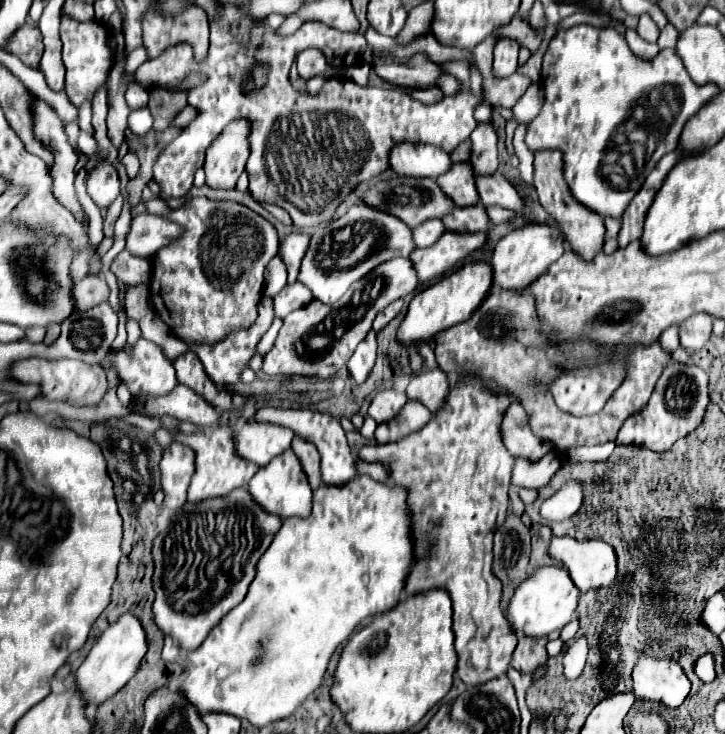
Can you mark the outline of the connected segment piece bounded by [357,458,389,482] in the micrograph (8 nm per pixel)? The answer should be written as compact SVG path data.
M357 458L357 470L359 470L359 474L367 474L377 482L385 482L389 478L389 470L385 464L367 464Z

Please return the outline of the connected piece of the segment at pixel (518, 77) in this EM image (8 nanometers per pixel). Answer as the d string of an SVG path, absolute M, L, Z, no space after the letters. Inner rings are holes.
M493 40L483 42L479 48L475 48L473 58L475 58L475 66L483 76L483 100L489 102L493 108L513 108L515 102L523 96L523 92L529 88L531 80L523 74L513 74L507 78L497 78L489 72L489 48L493 46ZM481 50L485 50L485 54L481 56Z

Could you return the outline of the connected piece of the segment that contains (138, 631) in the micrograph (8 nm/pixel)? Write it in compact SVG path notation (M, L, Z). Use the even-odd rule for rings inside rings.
M123 614L115 624L111 624L93 644L85 662L77 670L77 690L87 702L103 704L115 692L119 692L135 674L147 652L147 638L141 620L133 614Z

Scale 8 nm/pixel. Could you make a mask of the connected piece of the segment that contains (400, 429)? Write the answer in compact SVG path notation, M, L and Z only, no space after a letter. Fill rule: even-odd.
M409 400L407 404L409 406L405 406L393 420L377 426L377 430L375 430L377 444L385 444L385 442L405 438L429 422L429 416L431 416L429 408L425 408L419 400Z

